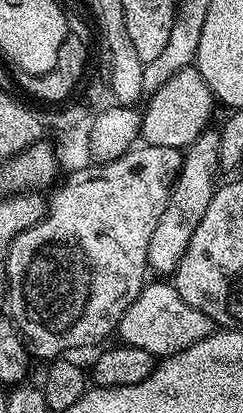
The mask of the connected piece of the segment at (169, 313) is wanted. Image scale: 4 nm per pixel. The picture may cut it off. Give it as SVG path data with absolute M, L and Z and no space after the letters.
M164 279L145 284L144 289L126 307L118 326L118 337L121 342L130 347L142 347L142 351L150 351L150 355L163 359L174 355L178 351L186 351L194 343L209 337L214 332L210 315L202 315L198 307L190 307L182 295L178 295L175 284L168 285Z

